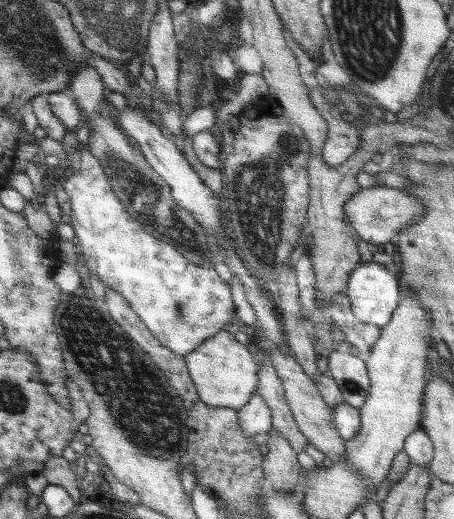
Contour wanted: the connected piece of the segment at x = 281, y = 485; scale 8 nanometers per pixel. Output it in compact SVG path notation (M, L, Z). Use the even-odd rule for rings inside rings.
M271 428L267 433L269 452L264 459L266 477L272 489L290 492L298 485L298 474L301 470L298 453L291 449L291 445L280 432Z

